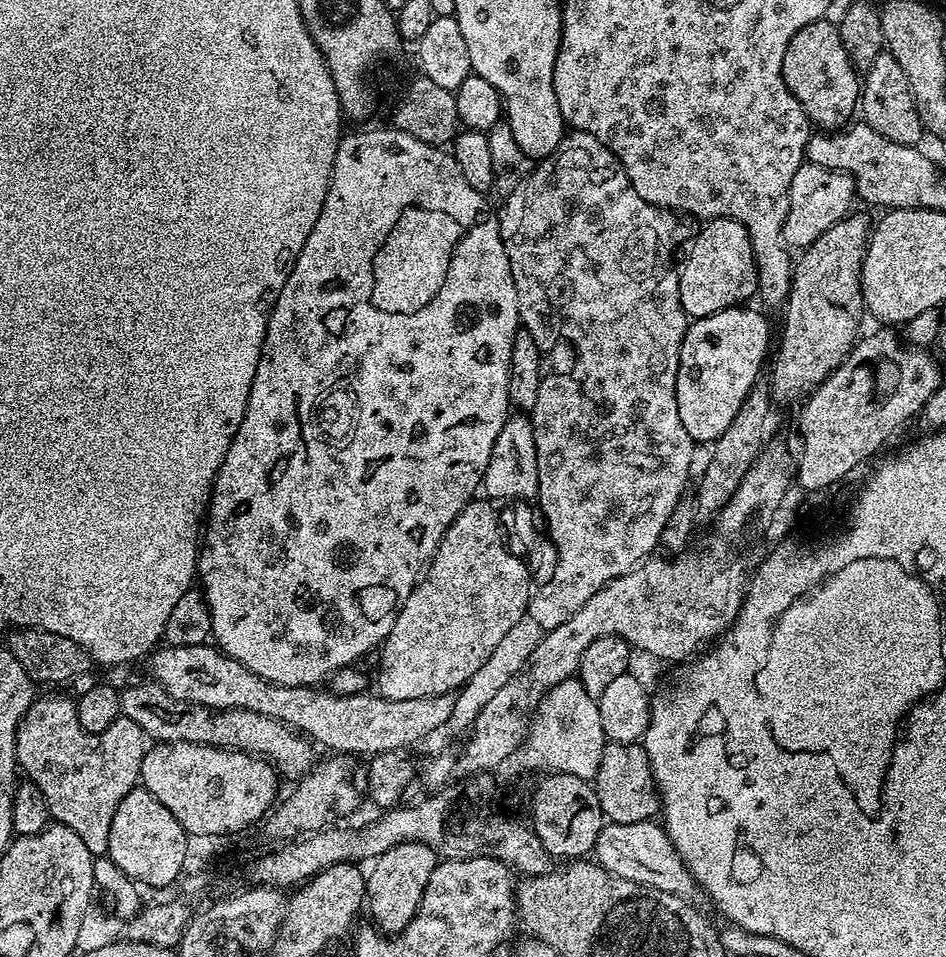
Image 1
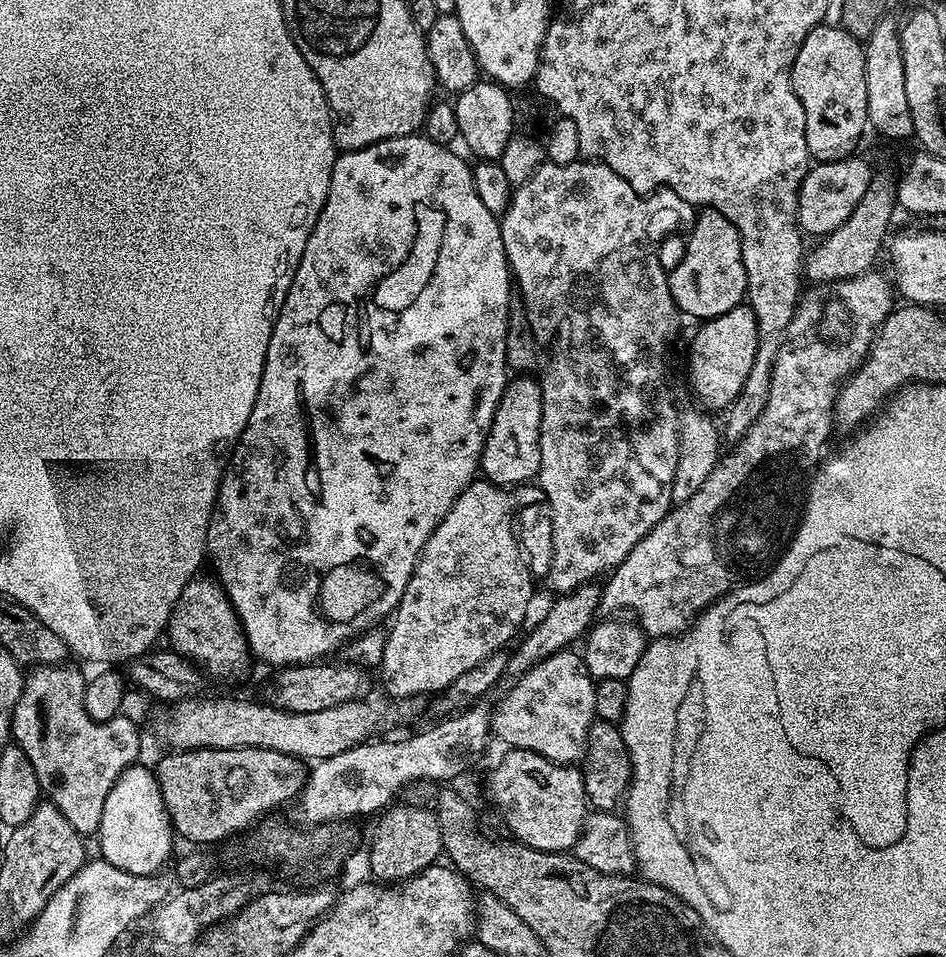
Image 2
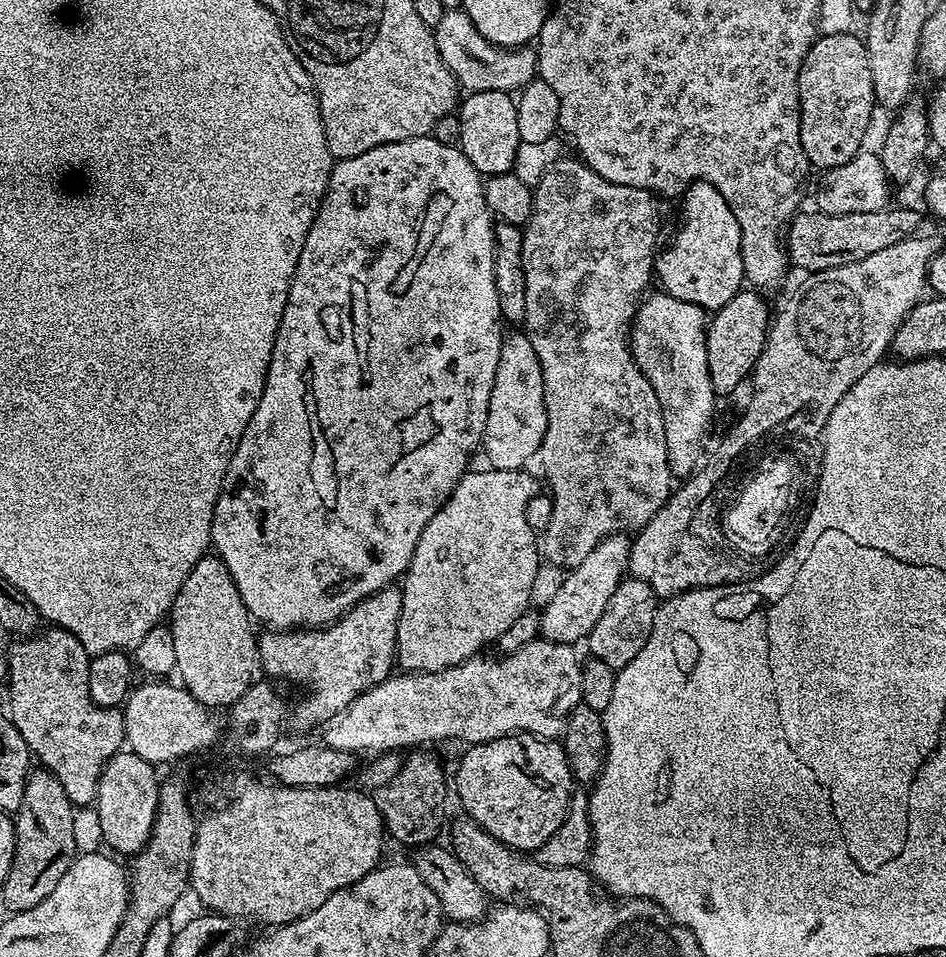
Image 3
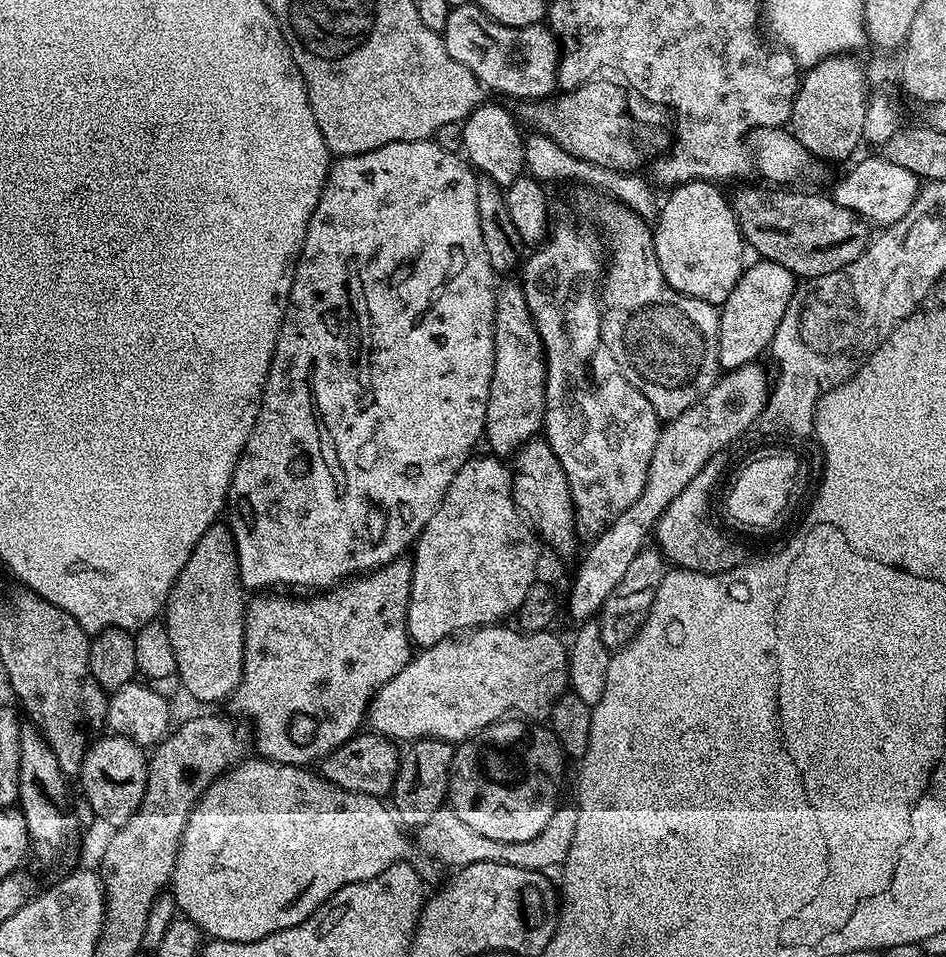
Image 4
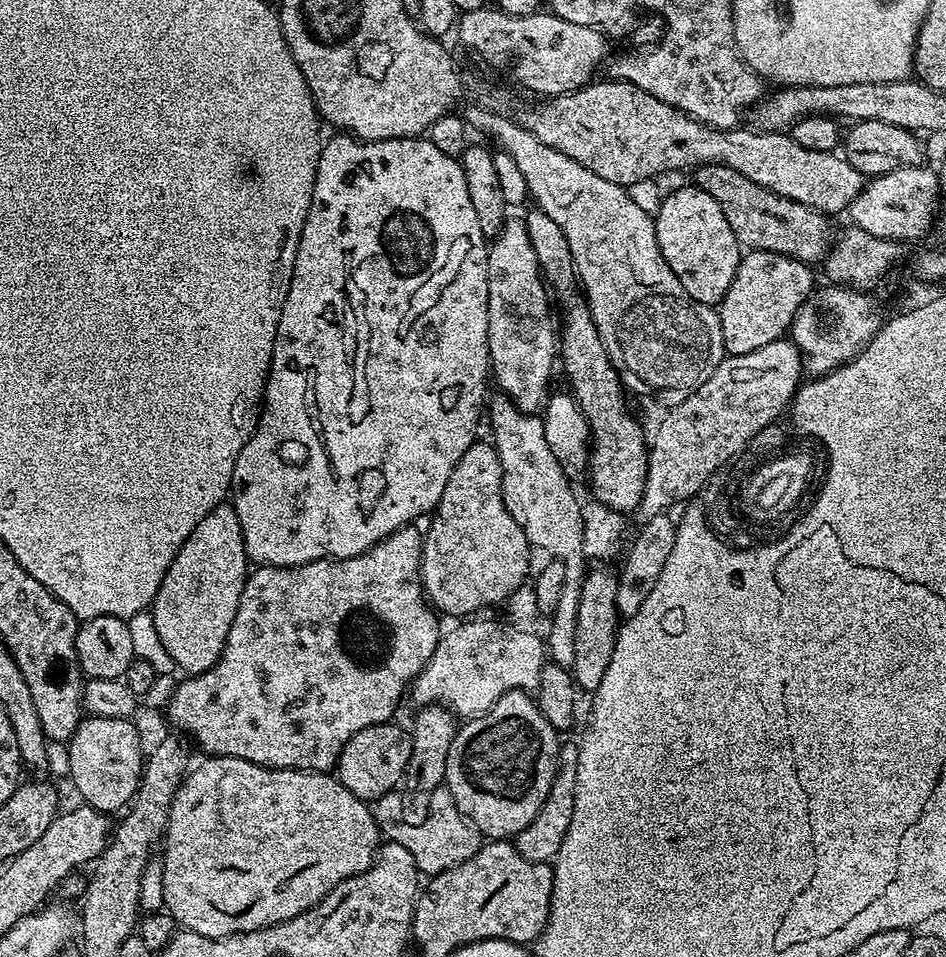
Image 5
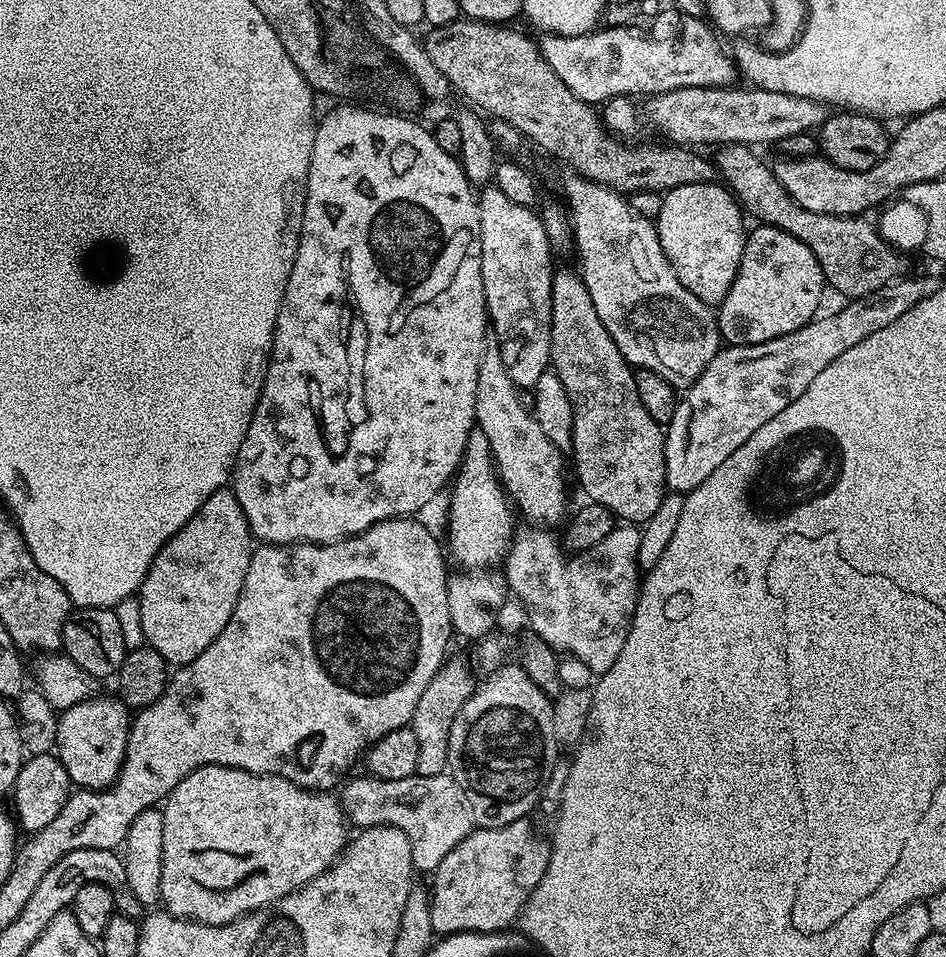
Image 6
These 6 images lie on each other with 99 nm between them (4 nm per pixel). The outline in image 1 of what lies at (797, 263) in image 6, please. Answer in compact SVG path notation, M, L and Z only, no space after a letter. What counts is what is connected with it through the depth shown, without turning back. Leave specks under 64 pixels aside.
M737 306L735 308L727 308L721 312L715 312L709 316L701 316L693 319L689 323L684 341L682 342L682 350L680 351L680 361L678 362L678 378L676 379L676 397L678 398L678 418L682 418L682 426L686 426L686 434L690 434L690 438L697 445L711 445L722 434L726 434L726 426L730 426L730 422L734 422L734 414L738 414L738 410L742 410L742 402L746 402L746 398L750 394L752 387L761 379L760 371L765 371L764 359L766 361L770 356L770 346L768 350L768 320L760 312L748 308L752 306Z

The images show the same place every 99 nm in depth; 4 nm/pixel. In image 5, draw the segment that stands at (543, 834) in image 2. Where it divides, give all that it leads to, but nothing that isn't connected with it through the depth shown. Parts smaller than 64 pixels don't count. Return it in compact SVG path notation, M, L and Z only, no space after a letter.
M524 690L502 694L502 698L498 698L490 710L481 716L465 719L457 727L454 742L450 742L450 758L446 758L444 779L458 810L480 831L481 837L508 840L534 822L556 777L561 745L556 736L557 729L552 728L546 718L542 718L535 699Z

